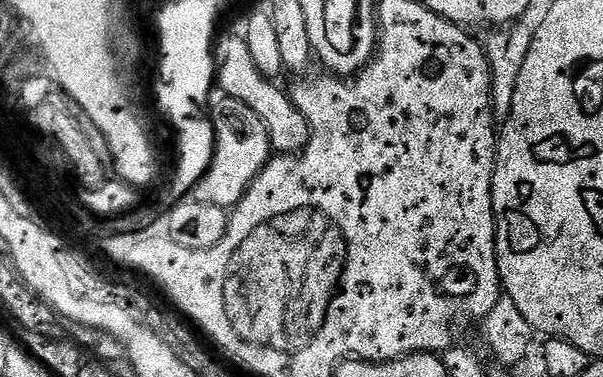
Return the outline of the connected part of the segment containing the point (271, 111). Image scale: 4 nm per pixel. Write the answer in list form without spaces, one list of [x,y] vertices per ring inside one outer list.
[[[220,35],[217,40],[217,52],[221,57],[217,64],[217,85],[219,84],[220,88],[218,91],[224,96],[232,96],[245,102],[245,106],[249,106],[249,110],[253,110],[253,114],[257,114],[261,122],[265,122],[265,130],[271,139],[271,147],[276,153],[298,153],[307,145],[311,137],[311,127],[305,114],[297,110],[290,95],[284,89],[282,92],[275,85],[278,83],[274,79],[263,76],[261,70],[253,66],[253,57],[249,55],[249,46],[242,35],[222,36]]]

